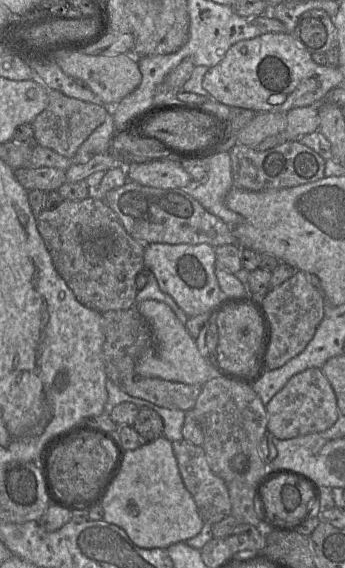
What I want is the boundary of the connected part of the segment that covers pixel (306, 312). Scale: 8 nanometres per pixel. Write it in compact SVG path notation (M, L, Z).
M296 271L261 301L271 325L271 338L265 354L266 368L270 371L282 367L306 348L324 317L325 298L321 289L307 279L305 272Z

